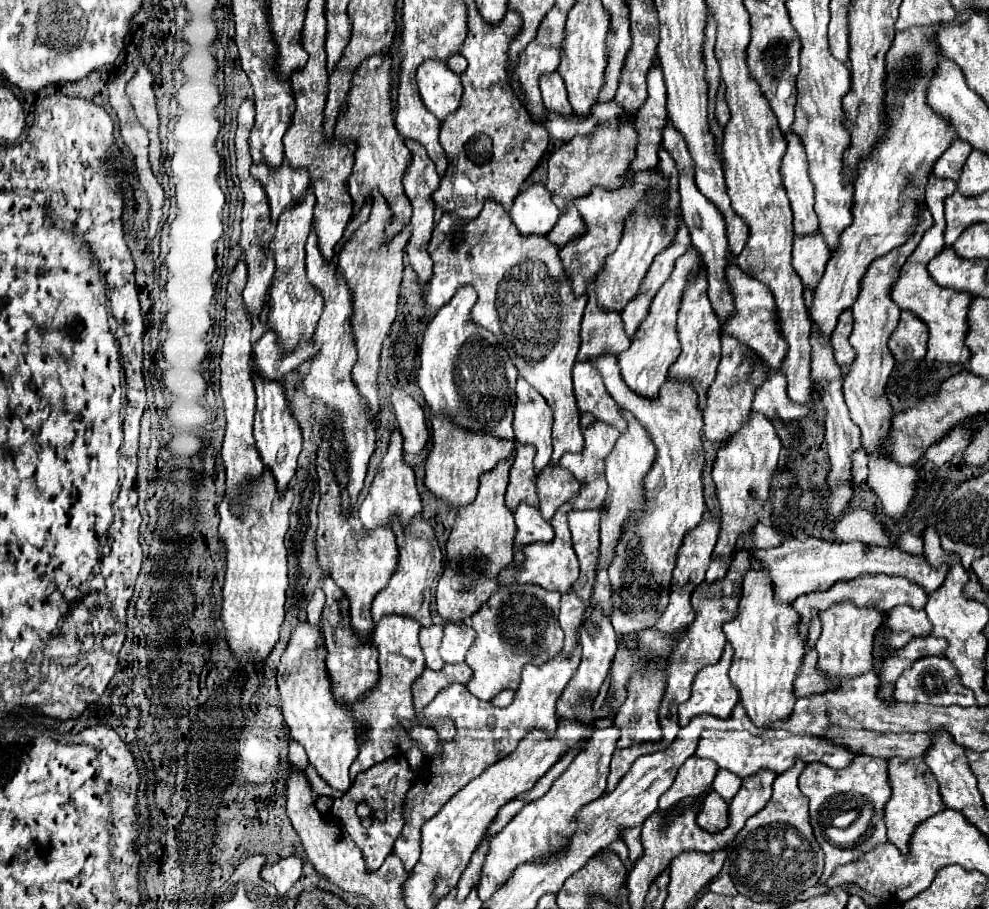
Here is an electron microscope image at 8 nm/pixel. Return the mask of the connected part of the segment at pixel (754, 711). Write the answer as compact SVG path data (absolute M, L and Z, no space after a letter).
M754 560L744 576L738 616L724 624L724 634L734 646L730 678L740 692L740 704L744 704L750 720L758 728L766 728L772 720L786 720L794 708L794 680L806 656L806 640L800 638L798 624L800 616L792 602L774 600L772 578L764 572L764 566Z

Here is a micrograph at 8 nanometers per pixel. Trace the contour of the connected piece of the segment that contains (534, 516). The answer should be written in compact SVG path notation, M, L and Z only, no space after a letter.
M520 504L514 518L518 526L518 534L514 542L518 548L532 544L532 542L550 542L554 538L554 528L546 520L542 520L538 508Z

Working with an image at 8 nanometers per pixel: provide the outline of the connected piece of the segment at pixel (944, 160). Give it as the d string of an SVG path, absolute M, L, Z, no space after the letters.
M954 140L950 148L936 160L934 164L934 174L940 178L952 178L958 180L960 168L964 166L968 154L972 152L972 146L964 140Z

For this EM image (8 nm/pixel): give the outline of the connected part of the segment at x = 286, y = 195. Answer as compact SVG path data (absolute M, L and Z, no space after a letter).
M286 158L282 166L272 168L268 164L252 164L252 176L264 184L264 190L270 200L272 220L278 220L278 216L290 208L306 190L310 184L308 170L306 168L292 168Z

